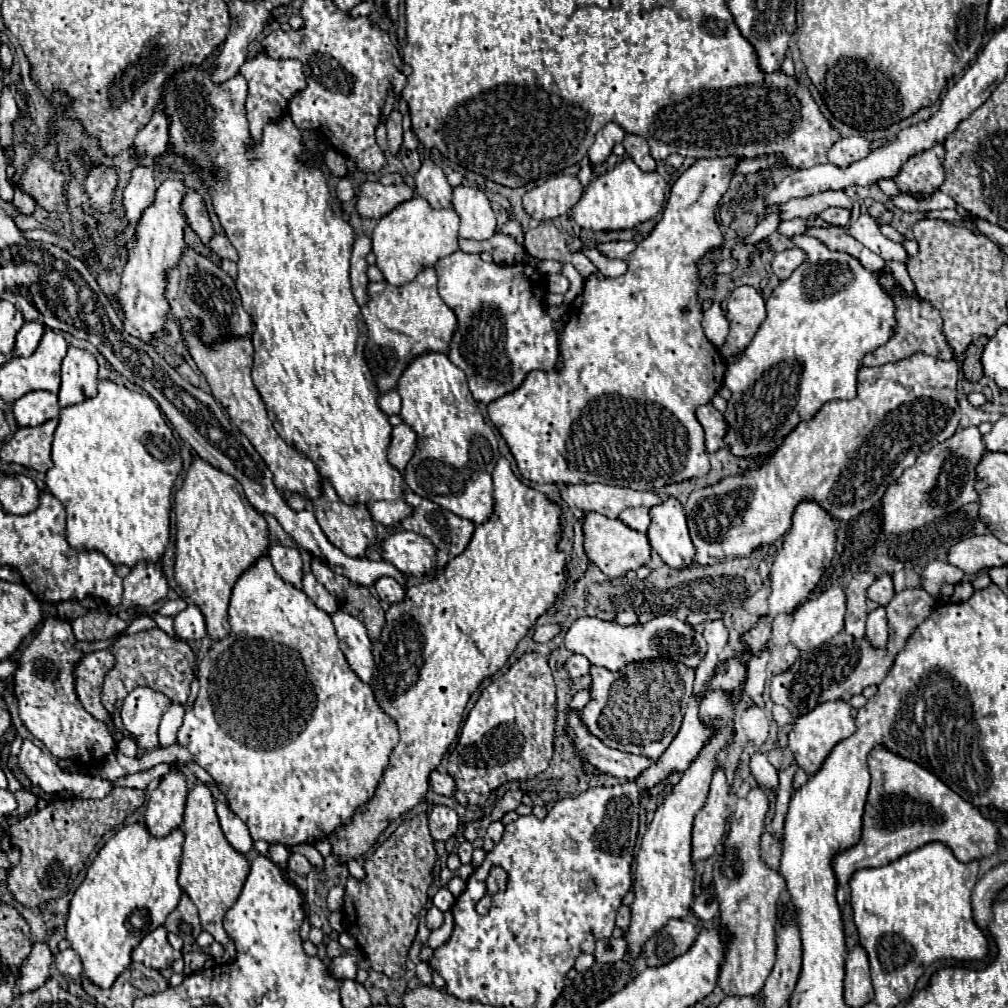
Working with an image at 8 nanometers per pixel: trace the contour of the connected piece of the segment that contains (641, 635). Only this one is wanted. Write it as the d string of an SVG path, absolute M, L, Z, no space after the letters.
M669 615L655 617L643 625L637 623L627 627L619 623L601 621L597 617L579 617L565 635L565 647L571 653L585 655L591 665L603 667L613 673L623 669L627 663L657 659L657 657L673 659L695 669L707 651L707 643L699 631L695 631L689 623L683 623L677 617L669 617Z

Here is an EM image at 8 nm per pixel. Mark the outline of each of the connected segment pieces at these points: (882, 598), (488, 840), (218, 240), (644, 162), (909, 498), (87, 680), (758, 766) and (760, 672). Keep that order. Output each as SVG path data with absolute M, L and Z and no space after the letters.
M881 575L869 589L867 589L867 597L871 601L875 601L877 605L887 605L893 599L895 591L893 591L893 581L889 575Z
M491 823L491 827L489 827L489 831L487 831L487 835L485 835L485 845L483 845L483 849L485 851L491 851L493 847L495 847L495 843L501 839L501 835L503 835L503 829L499 829L499 823Z
M213 235L213 239L211 239L211 243L209 243L209 247L221 257L221 259L229 259L229 261L237 261L237 251L235 251L235 247L231 247L231 243L229 243L229 239L227 237L223 237L223 235Z
M625 135L623 147L629 153L629 157L635 161L635 165L641 171L655 171L655 159L649 153L649 145L643 137L637 135Z
M977 427L959 429L945 443L935 445L929 453L921 453L917 463L909 467L883 497L883 531L903 533L923 527L939 515L957 511L961 505L971 501L979 501L979 493L975 491L975 469L985 453L981 443L981 433Z
M109 651L87 653L79 663L75 663L75 693L79 695L79 703L83 703L83 709L99 721L111 719L107 709L101 705L99 687L113 663L115 659Z
M759 751L751 755L751 775L759 783L759 787L777 792L779 788L778 774L770 762L767 761L767 755L759 753Z
M763 651L758 657L751 657L747 663L748 674L744 694L762 708L768 662L767 651Z

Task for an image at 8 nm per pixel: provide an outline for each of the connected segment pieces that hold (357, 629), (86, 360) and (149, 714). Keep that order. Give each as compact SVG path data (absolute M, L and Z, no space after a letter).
M337 611L333 617L333 625L341 643L341 651L347 657L349 667L355 671L355 675L363 681L363 683L371 683L373 677L373 645L367 637L367 629L363 627L363 623L345 613L345 611Z
M69 347L61 369L59 407L81 403L83 399L97 395L97 361L89 351Z
M137 687L133 689L121 709L121 719L125 723L125 729L135 735L139 749L147 751L153 747L159 747L159 719L163 717L163 711L171 707L171 701L149 687Z

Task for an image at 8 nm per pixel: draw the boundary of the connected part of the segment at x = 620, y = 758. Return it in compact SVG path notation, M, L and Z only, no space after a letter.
M567 707L565 733L571 739L573 747L577 749L579 757L589 761L593 767L597 767L605 775L631 781L653 763L643 755L631 755L631 753L623 753L607 747L601 739L591 735L587 727L583 727L583 719L579 719L579 709Z

